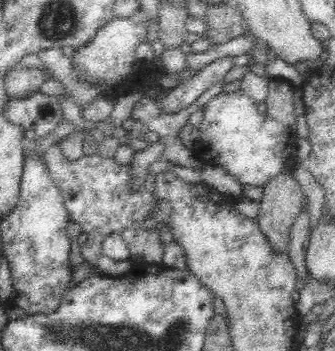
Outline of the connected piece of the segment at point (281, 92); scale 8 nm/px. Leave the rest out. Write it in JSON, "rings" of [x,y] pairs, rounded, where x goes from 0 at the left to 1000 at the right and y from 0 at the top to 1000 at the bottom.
{"rings":[[[803,234],[800,271],[791,282],[794,325],[815,342],[833,345],[854,359],[881,350],[875,316],[875,265],[881,256],[857,234]]]}

